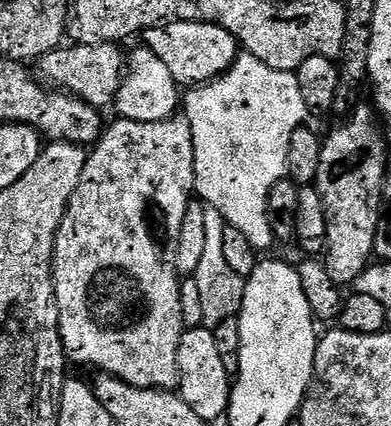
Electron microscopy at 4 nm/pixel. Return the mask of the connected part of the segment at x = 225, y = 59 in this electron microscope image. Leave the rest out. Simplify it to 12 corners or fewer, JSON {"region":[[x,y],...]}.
{"region":[[166,21],[144,44],[181,87],[216,81],[237,40],[210,21]]}

